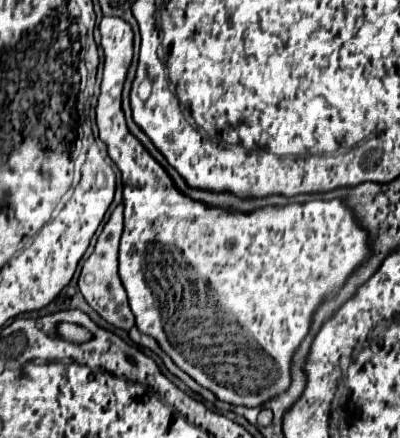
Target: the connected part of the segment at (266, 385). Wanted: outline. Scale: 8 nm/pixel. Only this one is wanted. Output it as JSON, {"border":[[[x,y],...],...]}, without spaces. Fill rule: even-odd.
{"border":[[[103,17],[101,25],[101,47],[105,51],[105,63],[103,63],[103,83],[101,83],[101,95],[97,101],[97,127],[99,127],[99,137],[107,143],[107,151],[109,157],[115,161],[115,165],[121,169],[123,175],[123,205],[125,205],[125,229],[123,229],[123,237],[121,237],[121,247],[119,247],[119,277],[123,281],[123,287],[129,295],[129,305],[131,311],[135,315],[135,325],[139,331],[143,331],[145,335],[151,335],[159,347],[173,359],[173,363],[185,371],[189,377],[193,377],[201,387],[209,389],[211,393],[217,395],[217,399],[231,403],[231,405],[243,405],[243,407],[255,407],[255,405],[263,405],[263,401],[269,401],[271,397],[277,397],[279,393],[287,391],[291,387],[291,361],[295,351],[299,349],[299,345],[303,343],[303,339],[309,335],[311,323],[313,323],[313,315],[315,311],[331,297],[335,297],[341,287],[345,285],[345,281],[353,275],[353,271],[357,267],[361,267],[365,261],[371,259],[373,249],[369,243],[369,235],[367,231],[359,225],[353,209],[343,201],[343,199],[331,199],[331,201],[309,201],[309,203],[291,203],[285,207],[261,207],[249,213],[237,211],[237,209],[225,209],[225,207],[211,207],[203,201],[193,201],[191,197],[187,197],[185,193],[181,193],[173,179],[167,175],[167,171],[149,155],[149,151],[141,145],[141,141],[137,137],[131,135],[131,131],[125,125],[125,115],[121,109],[121,93],[123,93],[123,83],[127,79],[127,69],[131,65],[133,59],[133,31],[127,25],[127,21],[119,19],[119,17]],[[211,285],[245,285],[247,291],[255,291],[253,295],[257,295],[257,303],[253,301],[253,307],[257,307],[257,313],[253,311],[253,315],[241,313],[237,317],[233,317],[231,313],[223,313],[219,311],[219,307],[215,303],[211,303]]]}

